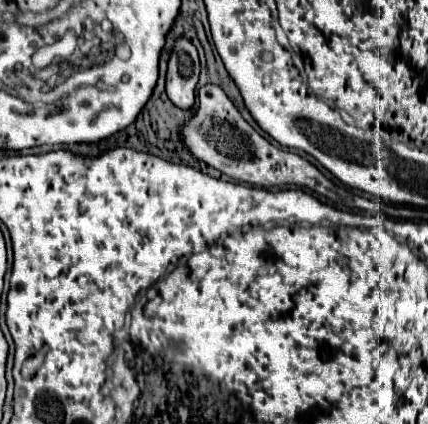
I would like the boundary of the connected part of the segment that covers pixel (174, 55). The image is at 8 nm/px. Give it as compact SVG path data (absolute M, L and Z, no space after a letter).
M181 35L169 53L169 67L167 67L169 99L181 109L191 109L195 103L197 81L199 81L197 49L185 35Z

